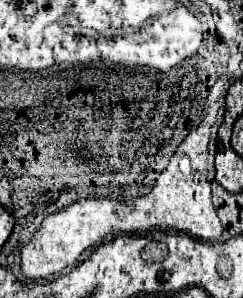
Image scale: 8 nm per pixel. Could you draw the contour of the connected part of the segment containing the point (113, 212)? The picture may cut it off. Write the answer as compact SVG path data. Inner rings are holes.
M218 82L210 90L202 114L190 126L188 136L180 142L168 168L156 178L156 184L150 194L132 198L130 204L110 198L98 200L86 198L46 218L38 232L32 236L32 240L20 250L20 272L24 274L24 278L40 280L48 278L50 274L58 274L66 266L74 264L84 250L104 244L123 234L148 234L155 229L162 229L168 232L184 232L198 240L204 238L210 242L218 240L218 236L222 234L222 222L212 206L210 184L206 180L206 174L208 174L208 140L212 126L224 114L226 108L224 96L226 90ZM172 226L176 226L176 230Z

